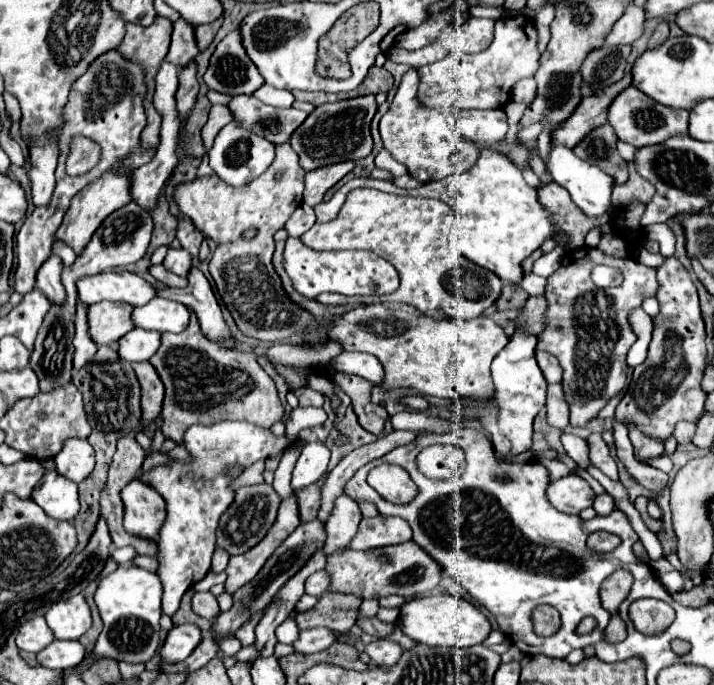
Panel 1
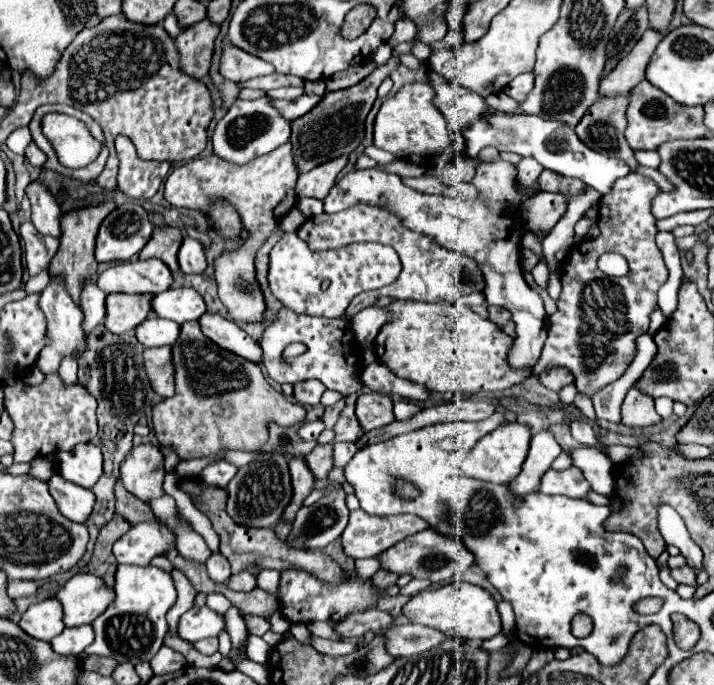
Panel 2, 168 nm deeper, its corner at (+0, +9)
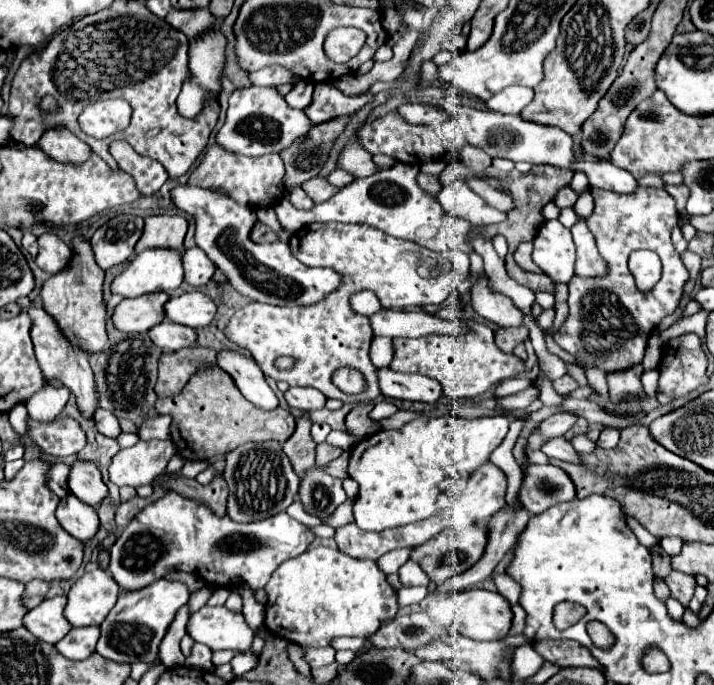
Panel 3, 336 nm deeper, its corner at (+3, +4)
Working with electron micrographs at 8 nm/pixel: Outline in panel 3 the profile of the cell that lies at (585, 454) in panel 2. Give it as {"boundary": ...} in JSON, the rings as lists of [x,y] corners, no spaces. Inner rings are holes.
{"boundary":[[[555,437],[555,439],[547,439],[541,445],[541,451],[547,457],[555,457],[555,459],[563,459],[563,461],[577,461],[577,451],[571,447],[571,443],[565,437]]]}

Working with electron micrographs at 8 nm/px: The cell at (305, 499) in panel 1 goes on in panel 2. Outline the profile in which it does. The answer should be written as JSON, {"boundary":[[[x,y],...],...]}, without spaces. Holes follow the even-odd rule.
{"boundary":[[[330,444],[316,446],[304,460],[306,460],[310,472],[314,474],[314,478],[324,480],[328,476],[328,472],[332,470],[332,446]]]}

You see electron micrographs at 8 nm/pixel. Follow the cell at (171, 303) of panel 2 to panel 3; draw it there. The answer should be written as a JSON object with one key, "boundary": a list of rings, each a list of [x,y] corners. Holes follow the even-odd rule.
{"boundary":[[[191,291],[183,293],[181,297],[171,297],[165,305],[167,319],[187,327],[205,327],[213,321],[215,313],[215,301],[203,291]]]}

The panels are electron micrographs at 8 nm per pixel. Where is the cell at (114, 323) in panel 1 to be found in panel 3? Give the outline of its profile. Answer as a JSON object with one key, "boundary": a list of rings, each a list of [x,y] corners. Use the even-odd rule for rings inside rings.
{"boundary":[[[149,293],[137,299],[123,299],[113,313],[113,323],[125,333],[143,333],[165,319],[167,293]]]}

